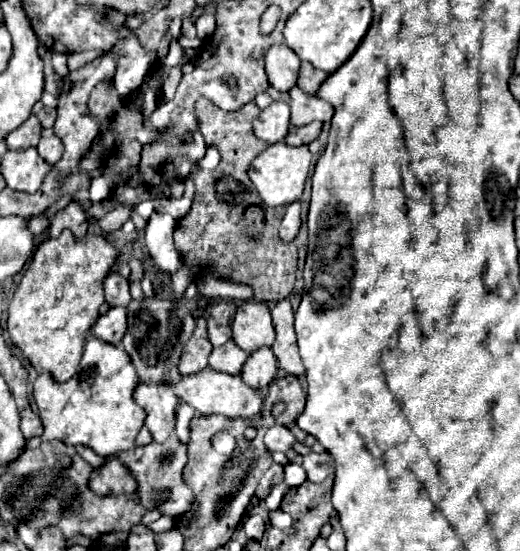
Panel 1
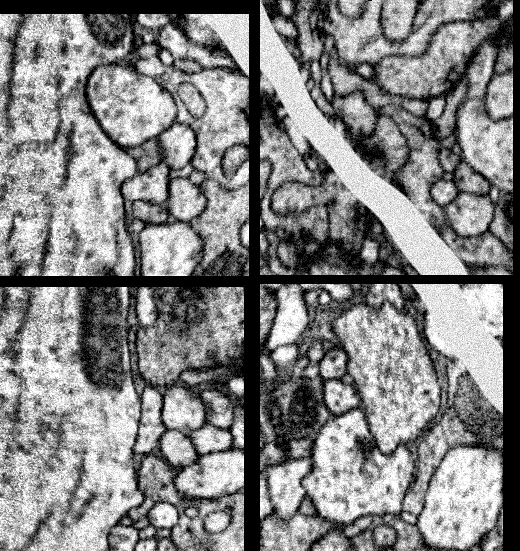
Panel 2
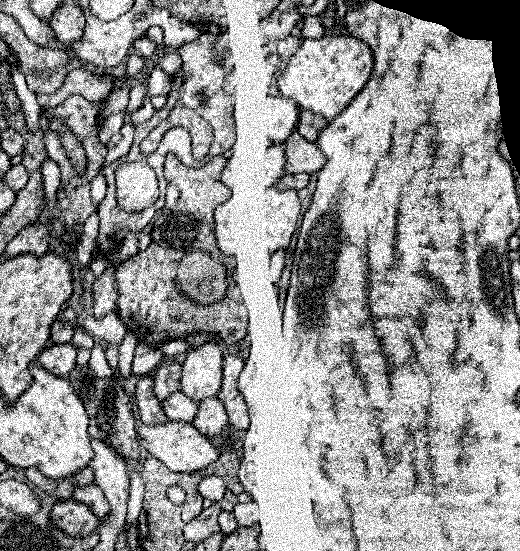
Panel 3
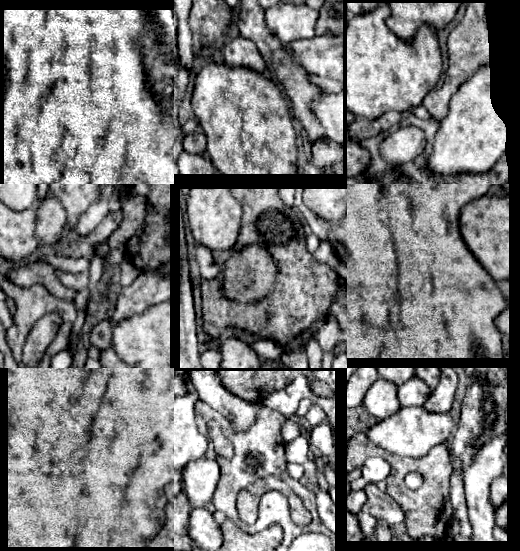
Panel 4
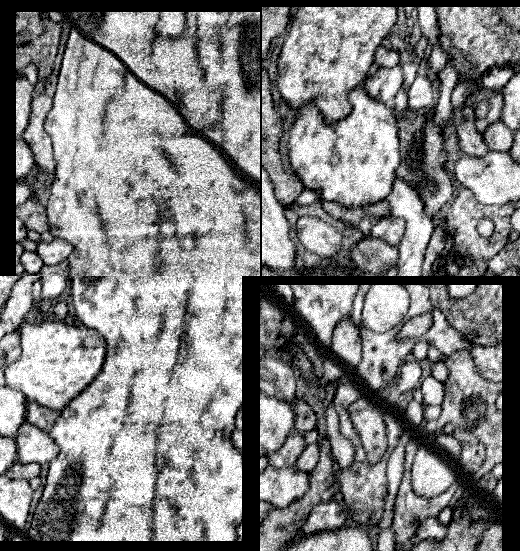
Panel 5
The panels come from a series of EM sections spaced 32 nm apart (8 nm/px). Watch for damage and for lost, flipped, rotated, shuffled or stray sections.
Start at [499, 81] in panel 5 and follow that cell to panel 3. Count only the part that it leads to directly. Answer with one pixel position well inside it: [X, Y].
[169, 349]

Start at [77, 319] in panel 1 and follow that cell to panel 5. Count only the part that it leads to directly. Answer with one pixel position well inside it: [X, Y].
[332, 41]

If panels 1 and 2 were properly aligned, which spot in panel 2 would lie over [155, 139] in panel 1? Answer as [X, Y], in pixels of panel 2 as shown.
[314, 200]

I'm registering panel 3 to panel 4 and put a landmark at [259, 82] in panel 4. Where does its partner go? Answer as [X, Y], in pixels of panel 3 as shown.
[8, 264]

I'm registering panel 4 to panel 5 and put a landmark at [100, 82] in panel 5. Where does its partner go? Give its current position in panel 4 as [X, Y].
[150, 150]

